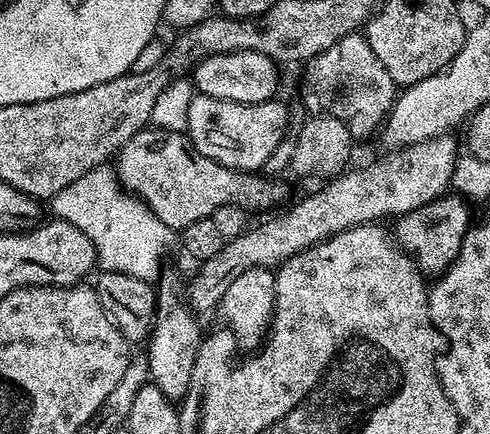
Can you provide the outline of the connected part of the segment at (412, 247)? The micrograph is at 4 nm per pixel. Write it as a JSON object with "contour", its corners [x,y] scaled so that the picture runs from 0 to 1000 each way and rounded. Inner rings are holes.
{"contour":[[[908,447],[896,461],[882,461],[869,475],[833,488],[806,509],[804,551],[849,601],[859,629],[896,631],[927,604],[959,523],[953,475],[957,477],[937,449]]]}

